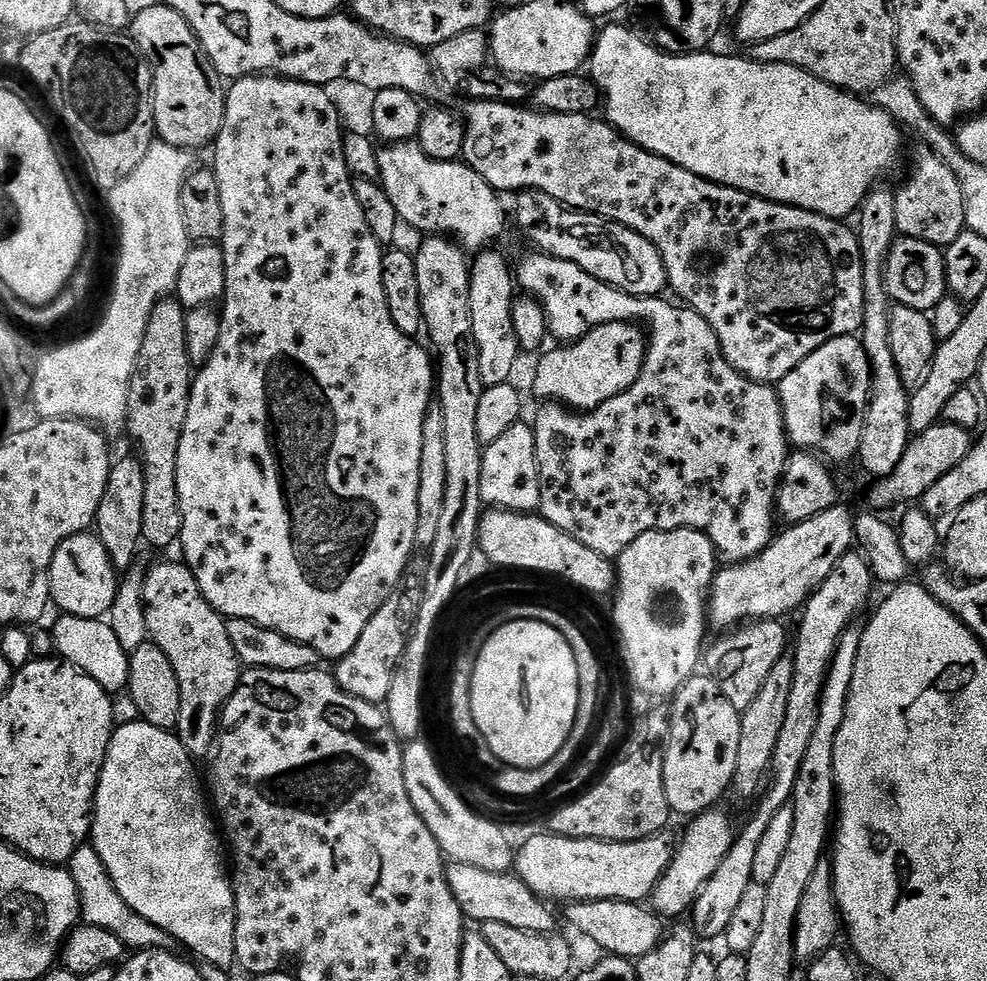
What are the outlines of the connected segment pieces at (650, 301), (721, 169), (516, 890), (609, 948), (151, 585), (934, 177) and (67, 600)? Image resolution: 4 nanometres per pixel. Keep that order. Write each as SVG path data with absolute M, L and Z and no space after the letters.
M533 252L524 257L519 266L516 266L515 277L517 285L524 288L525 293L539 301L547 314L548 330L551 337L558 339L559 343L569 344L575 340L580 340L590 330L600 325L609 324L612 321L622 321L633 323L642 320L648 324L646 327L648 338L644 355L644 369L640 376L622 394L610 398L610 402L602 402L592 412L583 414L575 410L565 410L560 406L544 406L544 409L537 414L534 419L534 431L536 433L536 457L538 458L538 470L540 471L540 506L539 515L549 520L558 530L570 534L582 546L590 546L594 554L602 554L609 558L618 558L642 534L647 532L665 532L675 528L693 528L699 532L705 532L710 538L710 542L716 548L721 557L729 556L727 559L732 562L743 562L753 560L762 550L766 550L774 539L772 532L772 516L777 511L776 497L780 488L780 482L784 476L784 470L790 457L790 441L787 432L784 431L784 411L780 405L779 391L773 385L759 384L750 378L746 378L722 354L722 346L714 334L714 330L692 308L687 306L674 306L659 296L634 296L619 291L617 288L609 286L600 279L588 275L576 263L566 262L554 256L541 252Z
M612 24L609 28L599 29L596 42L592 46L590 79L602 97L602 112L604 108L603 115L607 123L611 124L623 139L632 141L650 154L666 158L702 178L712 180L715 184L725 184L728 188L749 192L751 196L757 196L763 200L773 200L779 204L789 204L795 208L810 210L814 214L822 214L831 220L843 221L848 218L844 216L850 215L851 212L853 215L859 209L864 197L879 181L876 179L886 175L899 162L901 125L897 124L890 114L873 108L867 99L830 86L814 78L814 74L806 70L785 64L763 64L747 55L744 56L715 56L712 50L673 54L661 50L655 43L647 44L642 37L635 36L630 29L623 28L620 24Z
M459 862L449 863L447 870L450 890L469 921L477 920L477 925L480 926L486 922L506 922L506 926L543 936L557 931L556 916L548 909L551 907L511 871L491 872L483 866L470 866Z
M577 900L569 903L567 908L569 922L586 939L593 940L601 948L601 953L624 956L627 960L633 962L639 960L641 956L650 954L650 950L657 948L666 935L665 921L651 907L645 906L640 902L633 902L631 900Z
M168 560L165 564L149 567L144 573L144 613L151 643L159 646L162 654L170 658L174 674L178 674L178 686L182 694L182 706L178 706L178 722L175 731L182 746L193 758L211 757L220 727L220 713L228 699L234 694L242 675L242 665L234 646L230 643L230 634L225 617L206 602L194 574L187 564Z
M920 146L912 156L916 173L901 188L895 189L896 205L894 222L901 237L909 236L927 244L947 246L966 231L966 206L962 198L962 186L954 178L954 170L938 158L930 149Z
M91 531L79 532L76 536L66 538L50 562L51 603L56 604L66 616L98 620L107 617L114 606L118 587L118 571L112 564L99 537Z

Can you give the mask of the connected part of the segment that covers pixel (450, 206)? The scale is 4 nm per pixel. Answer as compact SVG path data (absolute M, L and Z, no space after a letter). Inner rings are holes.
M403 140L397 144L385 143L383 146L377 147L376 153L378 154L378 166L380 167L380 179L378 183L381 188L386 190L386 198L390 198L390 202L394 202L394 210L400 215L401 221L403 221L407 227L409 224L410 227L417 228L418 231L424 232L420 234L439 234L449 238L455 238L460 247L469 254L479 254L485 251L489 246L495 245L492 243L503 234L504 208L500 205L500 200L502 200L501 193L491 188L486 182L486 178L482 178L473 168L468 167L467 164L454 160L432 160L420 149L419 143L417 143L416 140Z

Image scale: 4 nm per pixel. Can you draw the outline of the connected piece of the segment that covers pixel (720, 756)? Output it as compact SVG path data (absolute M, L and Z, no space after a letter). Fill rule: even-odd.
M697 674L691 676L679 688L670 700L670 723L664 754L664 785L666 786L666 802L673 813L687 818L695 818L701 812L717 807L716 804L725 795L729 795L734 778L734 766L738 763L738 742L742 735L740 725L741 709L730 706L726 694L717 686L711 675Z

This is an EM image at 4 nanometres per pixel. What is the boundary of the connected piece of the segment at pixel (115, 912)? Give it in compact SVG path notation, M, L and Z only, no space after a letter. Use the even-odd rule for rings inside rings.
M85 844L80 847L69 860L68 869L75 880L75 888L79 891L83 923L109 930L110 934L115 934L122 940L127 949L134 952L152 948L170 950L175 947L176 943L172 937L126 905L125 899L118 894L117 888L112 884L112 880L93 846Z

